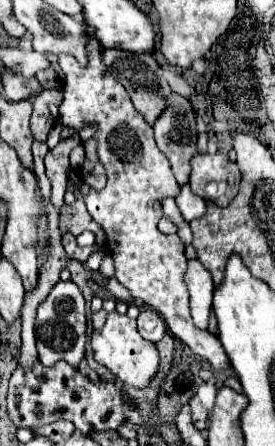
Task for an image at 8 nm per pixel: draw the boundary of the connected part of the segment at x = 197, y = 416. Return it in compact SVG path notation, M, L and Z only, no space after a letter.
M193 397L193 399L189 401L189 405L191 405L191 409L193 409L193 421L195 421L195 425L197 425L199 429L205 429L205 425L207 425L207 409L201 405L199 397Z

